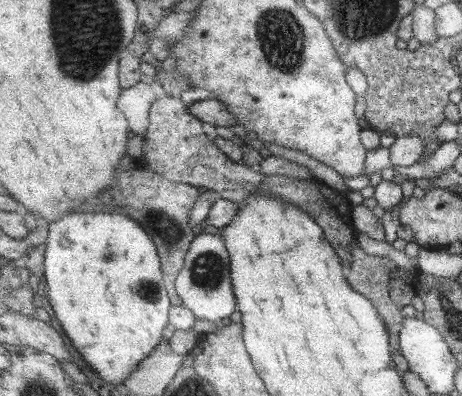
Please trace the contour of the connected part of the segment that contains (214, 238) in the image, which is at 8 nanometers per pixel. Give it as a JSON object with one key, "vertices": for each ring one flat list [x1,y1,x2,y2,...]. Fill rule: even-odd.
{"vertices":[[199,233,192,242,189,255,186,257,184,269,177,279,177,292,183,304,189,307,199,319,207,319,220,325,221,319,226,319,237,310,237,295,233,286,232,261,225,237,220,234]]}

